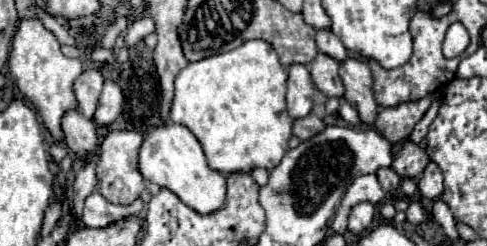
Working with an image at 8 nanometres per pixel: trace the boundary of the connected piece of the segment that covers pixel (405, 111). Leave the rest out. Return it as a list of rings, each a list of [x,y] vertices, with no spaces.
[[[433,92],[417,102],[405,102],[393,108],[383,108],[377,114],[377,122],[375,128],[387,136],[393,144],[407,140],[413,126],[423,118],[423,114],[429,110],[429,106],[433,104],[433,100],[441,98],[441,92]]]

